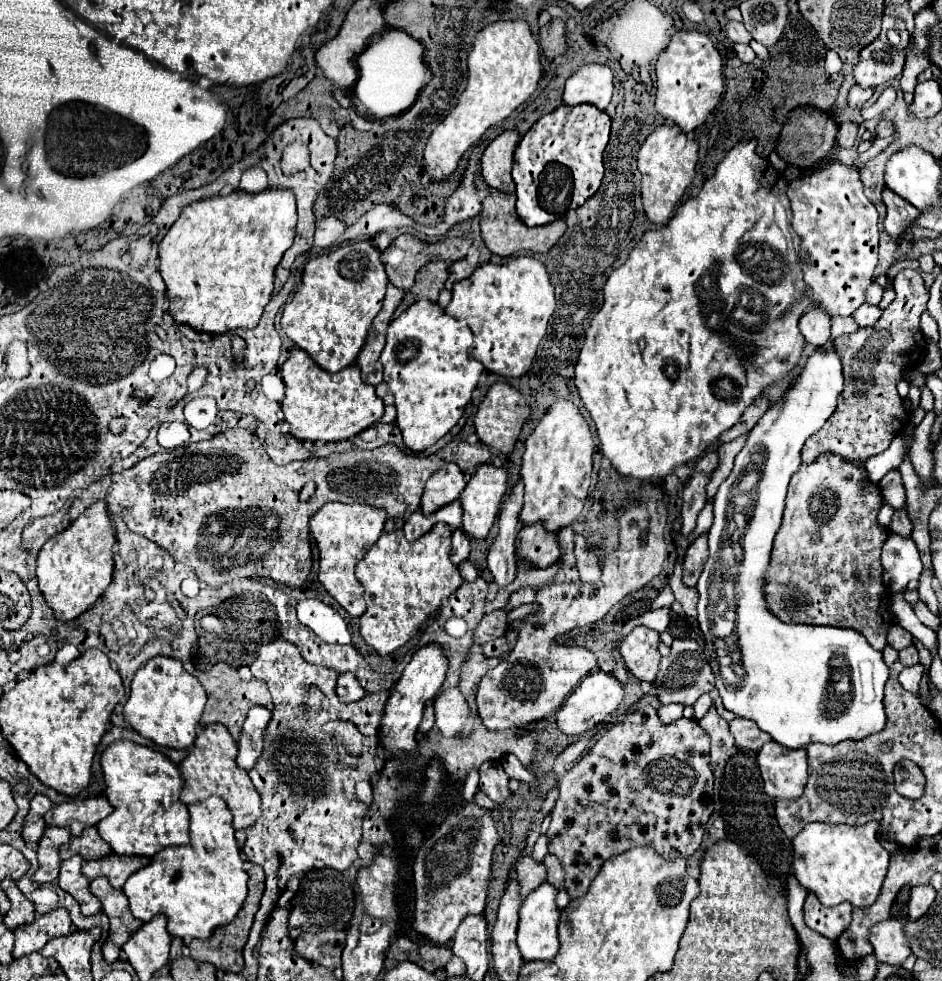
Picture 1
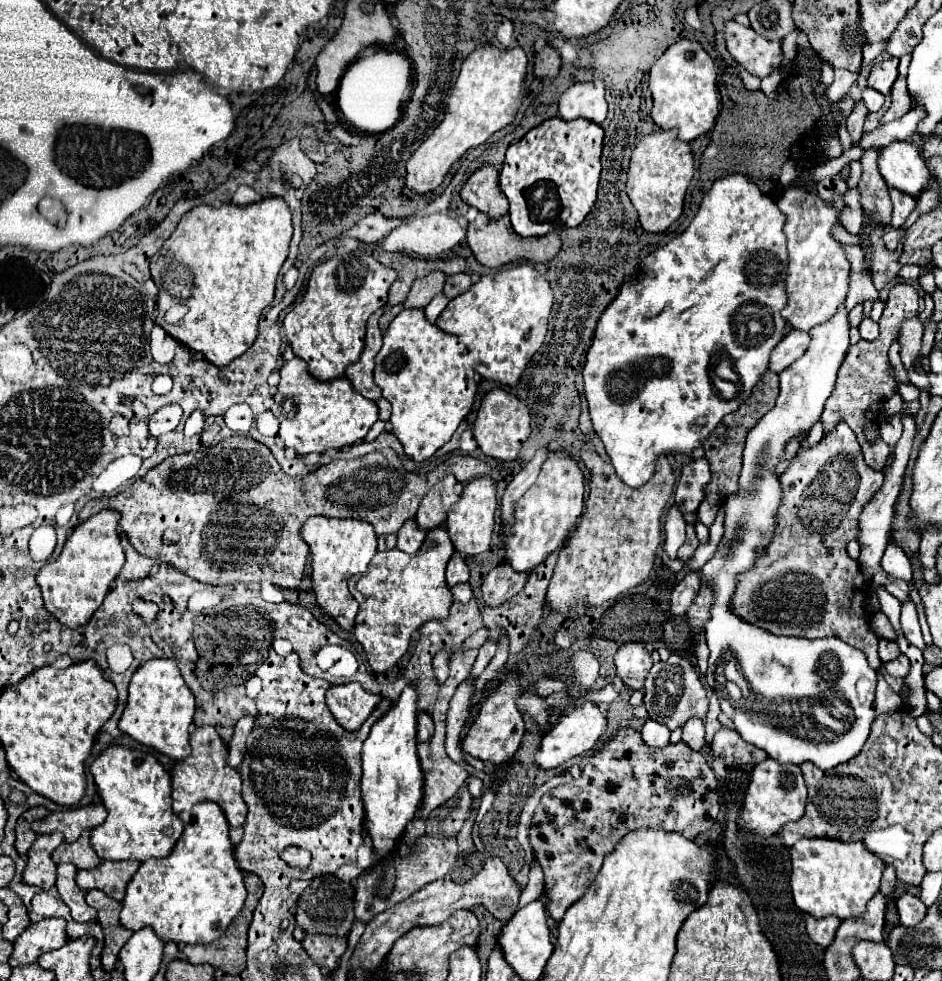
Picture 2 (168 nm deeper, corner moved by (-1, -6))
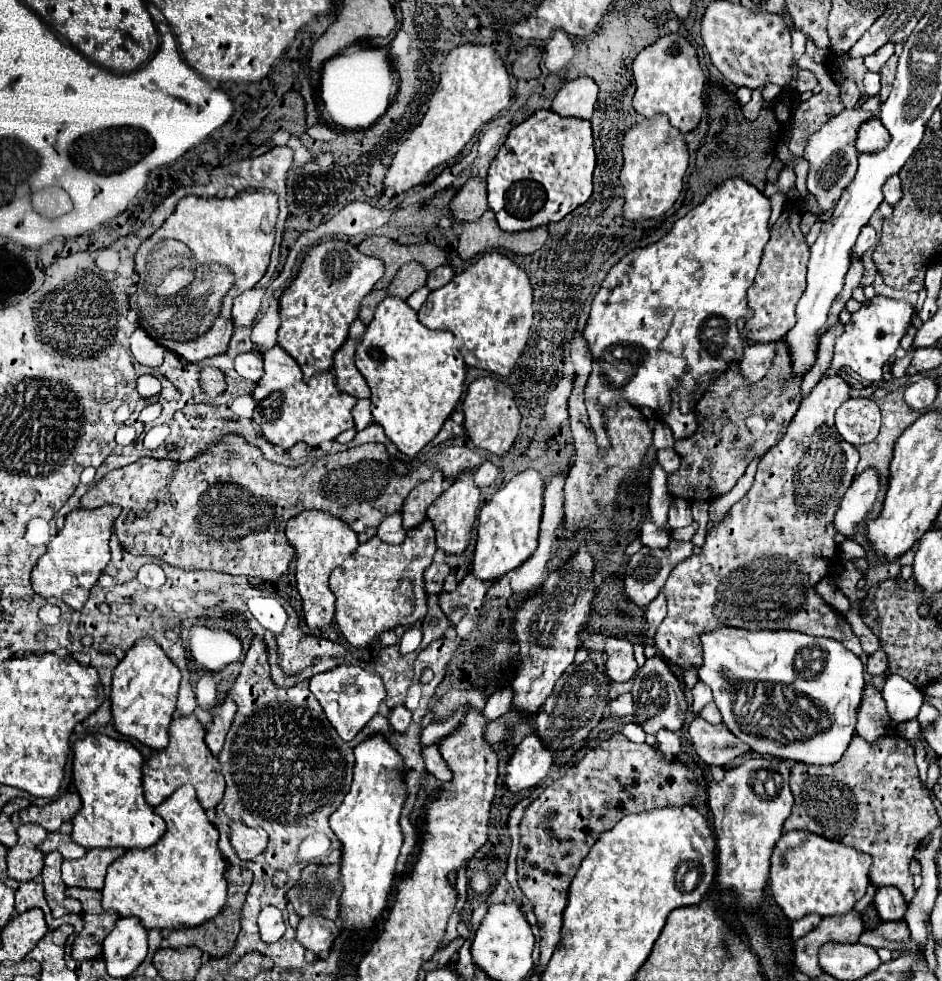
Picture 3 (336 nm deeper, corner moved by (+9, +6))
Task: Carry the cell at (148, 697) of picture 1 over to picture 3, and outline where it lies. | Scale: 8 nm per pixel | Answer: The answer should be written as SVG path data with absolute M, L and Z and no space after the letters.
M148 636L136 640L126 656L118 662L112 676L112 720L114 728L130 738L136 738L152 750L162 750L168 744L168 726L176 710L180 670L170 662L162 648Z

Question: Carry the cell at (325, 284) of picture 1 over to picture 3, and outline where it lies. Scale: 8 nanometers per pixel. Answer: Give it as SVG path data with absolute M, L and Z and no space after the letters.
M346 240L320 242L306 252L298 274L280 296L278 330L278 344L298 362L306 378L332 368L332 356L348 338L348 328L358 316L362 298L374 288L382 274L382 262L364 256Z

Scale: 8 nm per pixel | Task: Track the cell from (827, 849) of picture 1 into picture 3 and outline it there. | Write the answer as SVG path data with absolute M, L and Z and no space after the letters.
M806 830L784 832L772 852L770 894L786 918L800 920L806 914L842 916L866 894L872 858L840 842L826 840Z

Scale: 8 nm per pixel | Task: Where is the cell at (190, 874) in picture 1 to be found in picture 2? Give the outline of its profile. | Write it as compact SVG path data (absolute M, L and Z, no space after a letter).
M204 802L194 806L188 812L180 814L184 822L184 832L180 840L176 842L174 850L170 856L160 858L160 860L146 860L140 864L138 872L132 876L126 896L122 900L122 912L120 912L120 922L128 930L140 930L144 926L154 928L156 936L162 938L164 942L176 942L176 944L210 944L216 942L226 928L232 924L234 916L242 910L244 900L248 896L242 870L238 868L234 860L234 846L228 836L228 822L224 816L224 810L216 802Z

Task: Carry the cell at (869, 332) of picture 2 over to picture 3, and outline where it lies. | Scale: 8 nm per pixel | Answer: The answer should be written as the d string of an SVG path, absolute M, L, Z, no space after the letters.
M875 295L870 299L870 306L862 306L852 314L842 336L836 340L834 360L826 374L836 374L838 368L852 368L856 374L870 382L882 382L882 366L894 358L894 352L908 330L912 314L914 308L908 300Z

